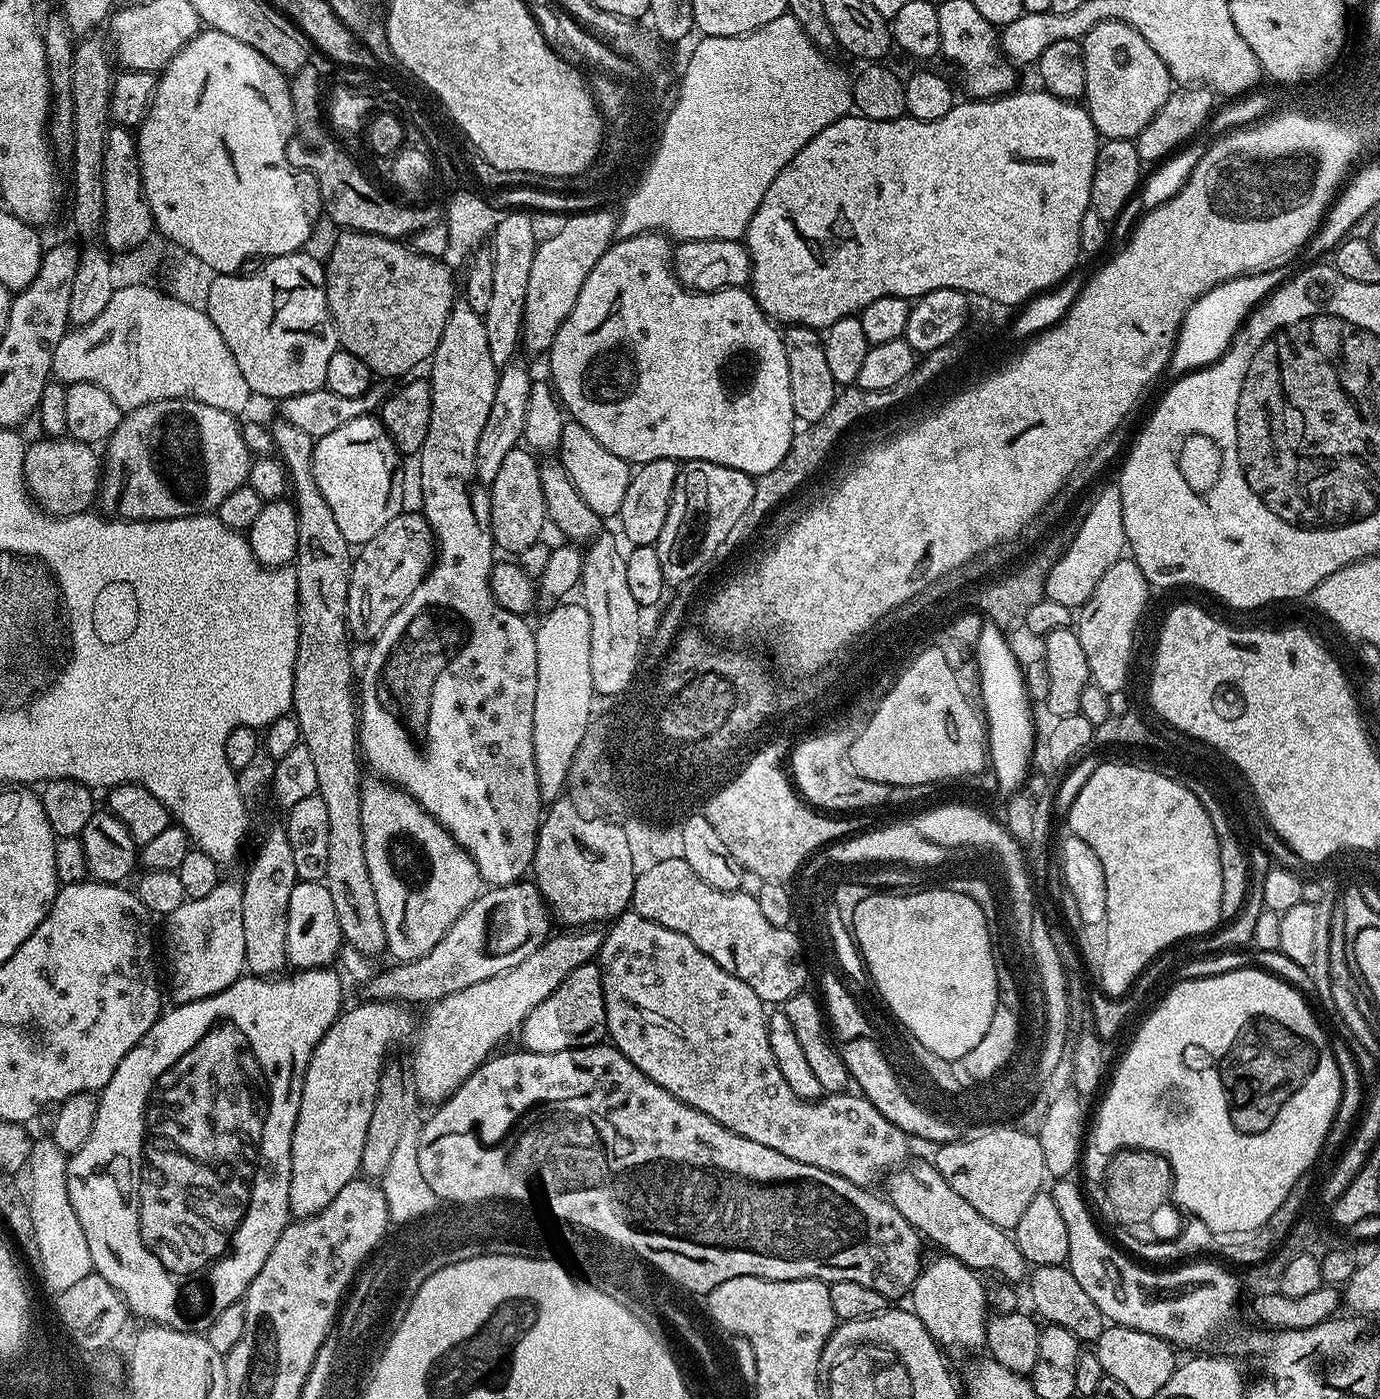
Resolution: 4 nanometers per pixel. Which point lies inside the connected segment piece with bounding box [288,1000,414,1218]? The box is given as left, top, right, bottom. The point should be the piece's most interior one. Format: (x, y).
(343, 1075)

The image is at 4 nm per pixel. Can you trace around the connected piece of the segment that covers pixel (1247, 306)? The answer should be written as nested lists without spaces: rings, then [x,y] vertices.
[[[1284,265],[1272,268],[1268,272],[1236,277],[1232,281],[1211,288],[1206,294],[1200,296],[1198,302],[1184,316],[1175,346],[1172,348],[1169,371],[1173,371],[1176,376],[1187,375],[1219,360],[1251,312],[1280,285],[1291,279],[1293,274],[1293,267]]]

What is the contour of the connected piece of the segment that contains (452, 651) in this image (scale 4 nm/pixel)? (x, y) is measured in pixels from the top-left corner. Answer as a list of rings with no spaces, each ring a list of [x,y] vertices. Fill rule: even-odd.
[[[463,302],[453,303],[452,312],[448,315],[446,322],[446,330],[442,330],[442,338],[436,347],[436,353],[433,354],[430,361],[432,367],[432,376],[430,375],[430,383],[432,386],[432,405],[430,406],[430,426],[426,430],[426,442],[420,447],[418,459],[420,459],[420,492],[424,495],[424,505],[422,511],[424,517],[430,522],[430,526],[435,531],[438,537],[438,555],[435,564],[428,572],[428,577],[423,580],[418,586],[418,590],[414,590],[414,594],[410,594],[410,598],[406,602],[406,606],[402,606],[402,610],[398,610],[398,614],[394,614],[394,618],[390,618],[390,622],[386,622],[386,626],[378,633],[376,639],[371,641],[368,652],[368,661],[364,664],[364,674],[359,675],[358,678],[358,739],[362,751],[363,759],[378,772],[379,777],[385,778],[393,785],[400,787],[403,791],[408,792],[415,798],[415,800],[423,806],[453,837],[463,846],[469,854],[474,858],[474,862],[478,866],[480,876],[484,879],[485,885],[488,886],[503,886],[506,884],[515,884],[529,875],[532,859],[534,858],[534,850],[536,849],[536,839],[540,833],[540,822],[542,819],[542,801],[540,799],[540,783],[538,782],[538,770],[536,769],[536,762],[534,758],[534,694],[538,690],[538,650],[536,649],[536,634],[533,625],[527,624],[527,619],[524,616],[514,614],[510,610],[506,610],[492,597],[492,590],[490,581],[492,579],[492,566],[494,563],[494,541],[492,538],[492,519],[490,518],[490,498],[488,497],[489,489],[481,484],[476,478],[476,455],[478,454],[478,434],[482,434],[482,426],[486,426],[486,417],[490,414],[490,402],[494,402],[494,390],[496,389],[496,377],[498,375],[498,365],[494,362],[494,358],[490,358],[490,346],[486,346],[486,326],[484,325],[484,317],[481,313],[475,312],[469,304]]]

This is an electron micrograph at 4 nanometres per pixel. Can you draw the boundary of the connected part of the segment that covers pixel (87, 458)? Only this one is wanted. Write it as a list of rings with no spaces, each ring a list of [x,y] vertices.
[[[43,438],[24,450],[24,485],[28,494],[50,516],[78,516],[89,511],[100,490],[102,460],[97,449],[81,440]]]

